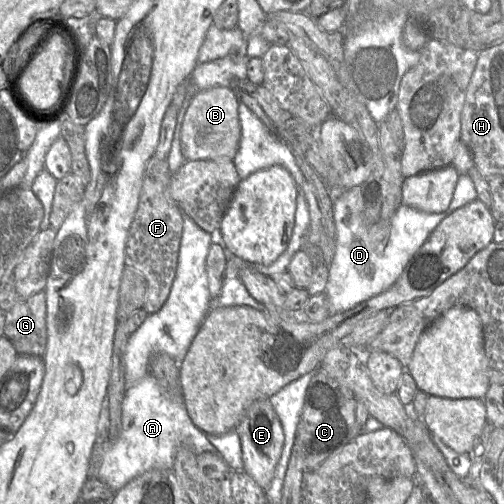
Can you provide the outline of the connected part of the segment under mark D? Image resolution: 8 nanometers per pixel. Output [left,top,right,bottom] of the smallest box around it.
[324,174,478,314]

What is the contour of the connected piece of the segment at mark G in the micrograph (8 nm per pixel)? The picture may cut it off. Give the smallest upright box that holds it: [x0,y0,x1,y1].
[4,291,47,358]

